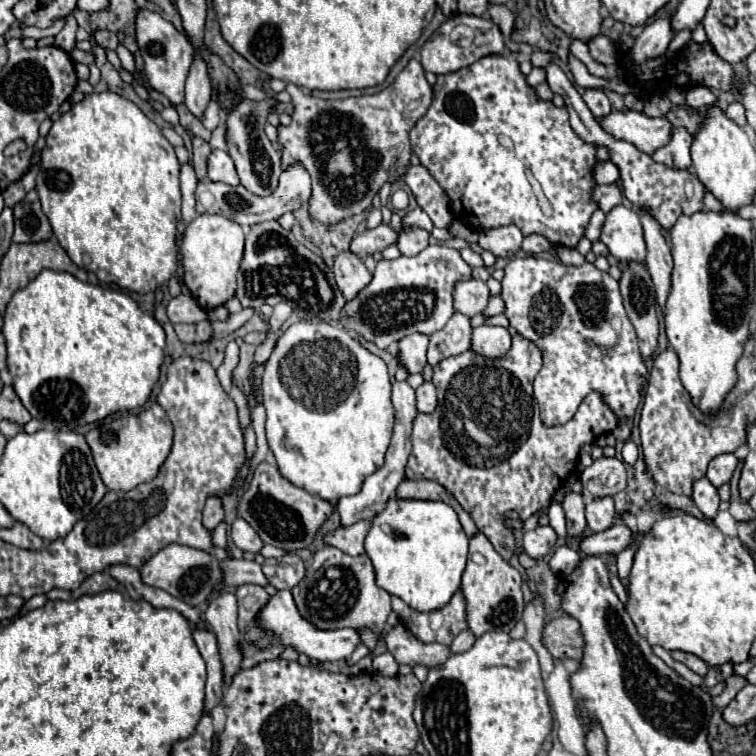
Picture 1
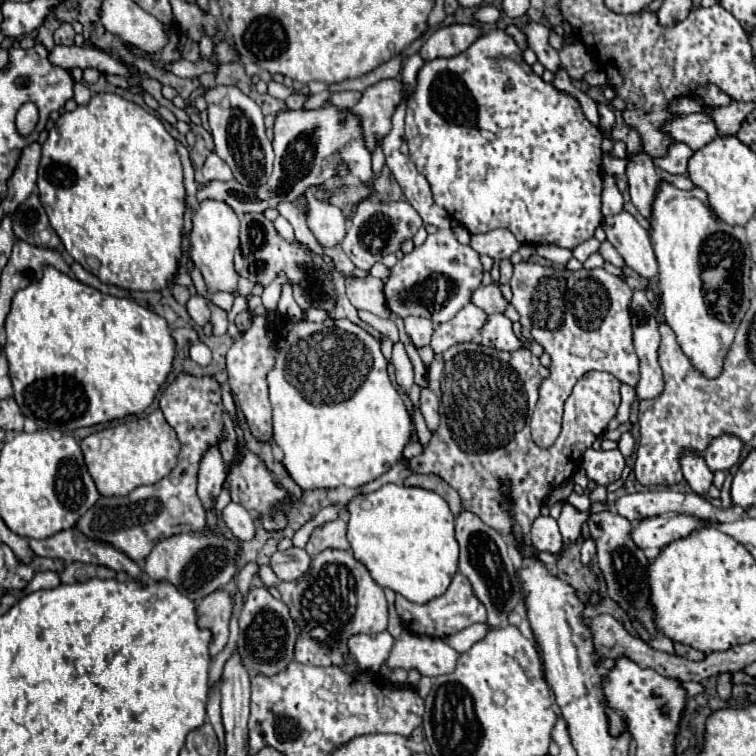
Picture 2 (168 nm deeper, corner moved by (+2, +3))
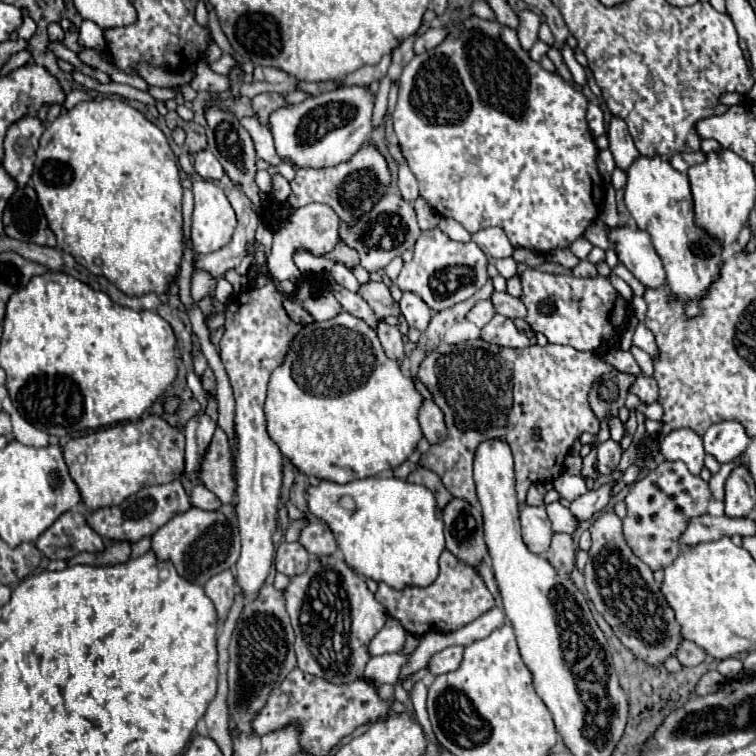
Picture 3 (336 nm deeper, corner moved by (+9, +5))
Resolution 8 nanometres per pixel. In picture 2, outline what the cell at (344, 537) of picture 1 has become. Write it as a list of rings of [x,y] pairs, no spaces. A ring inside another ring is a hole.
[[[337,518],[333,522],[321,524],[313,530],[305,550],[309,552],[309,556],[315,556],[327,548],[339,548],[339,550],[349,550],[349,542],[347,542],[347,522],[343,518]]]

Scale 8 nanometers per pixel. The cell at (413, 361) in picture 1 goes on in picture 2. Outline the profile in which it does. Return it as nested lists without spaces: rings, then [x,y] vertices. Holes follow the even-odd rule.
[[[407,316],[405,318],[405,330],[409,334],[409,338],[413,340],[413,344],[419,346],[427,346],[431,342],[431,334],[433,334],[433,322],[425,320],[421,316]]]

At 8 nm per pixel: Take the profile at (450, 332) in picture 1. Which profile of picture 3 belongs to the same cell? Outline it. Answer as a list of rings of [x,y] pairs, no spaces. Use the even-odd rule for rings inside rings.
[[[478,300],[472,310],[466,314],[466,320],[470,320],[472,324],[476,324],[478,328],[482,328],[484,324],[488,324],[494,316],[494,306],[488,300]]]

